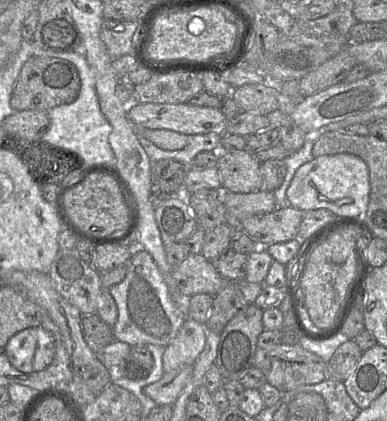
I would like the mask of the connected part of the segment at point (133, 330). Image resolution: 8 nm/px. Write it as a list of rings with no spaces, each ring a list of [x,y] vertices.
[[[136,248],[128,262],[128,271],[120,283],[109,289],[117,306],[117,321],[112,327],[115,340],[135,345],[159,345],[166,347],[177,335],[187,317],[170,294],[168,285],[152,256],[142,248]]]

